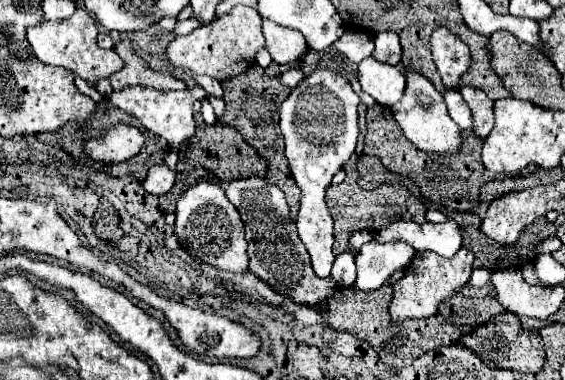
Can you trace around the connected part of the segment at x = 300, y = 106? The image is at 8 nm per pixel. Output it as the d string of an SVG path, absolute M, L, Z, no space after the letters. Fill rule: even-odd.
M318 69L292 89L288 99L280 107L280 129L286 143L286 157L296 185L302 191L300 211L296 217L298 237L306 245L312 267L318 277L330 277L334 253L332 253L332 217L326 205L326 187L334 173L344 167L356 147L358 139L358 95L350 83L332 69Z

